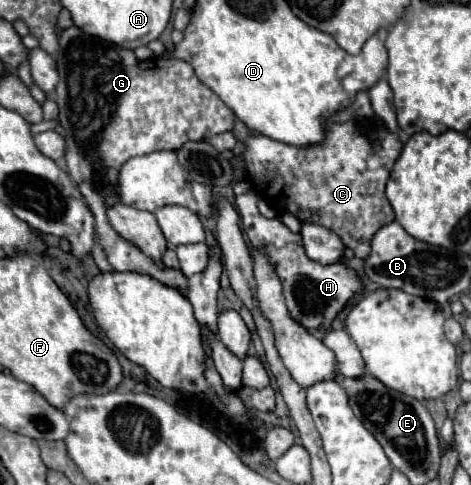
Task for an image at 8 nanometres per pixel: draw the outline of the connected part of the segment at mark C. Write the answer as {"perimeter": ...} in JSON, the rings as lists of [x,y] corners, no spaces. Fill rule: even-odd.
{"perimeter":[[[360,91],[356,95],[356,99],[336,111],[334,115],[330,115],[324,121],[324,139],[314,143],[314,145],[306,145],[306,147],[296,147],[296,145],[286,145],[280,141],[274,141],[266,135],[260,133],[252,133],[246,141],[244,141],[244,151],[242,151],[242,173],[244,177],[250,181],[252,189],[266,199],[270,205],[274,205],[276,211],[288,211],[294,217],[298,217],[298,221],[302,223],[316,223],[322,227],[328,227],[330,231],[334,231],[344,247],[354,251],[354,257],[358,259],[366,259],[370,253],[370,239],[374,237],[374,233],[382,227],[394,221],[394,211],[384,195],[384,187],[386,181],[390,177],[390,171],[398,159],[402,151],[402,141],[398,133],[390,133],[384,127],[384,121],[372,111],[370,99],[366,91]],[[370,157],[384,157],[380,163],[380,167],[368,167],[368,159]]]}

